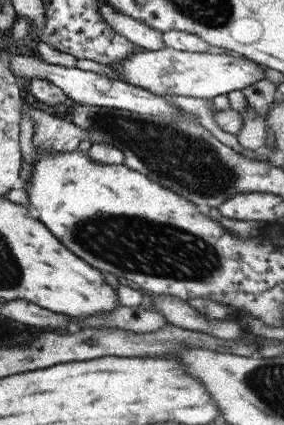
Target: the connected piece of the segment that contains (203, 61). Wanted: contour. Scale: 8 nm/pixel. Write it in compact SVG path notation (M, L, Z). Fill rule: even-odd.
M163 47L157 51L138 51L119 63L107 66L123 75L123 81L128 84L139 86L163 97L173 94L207 100L215 95L225 95L229 91L241 91L243 87L259 79L265 79L265 73L259 64L233 52L191 53Z

